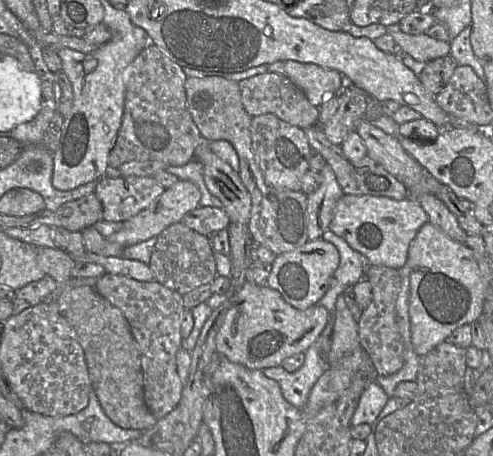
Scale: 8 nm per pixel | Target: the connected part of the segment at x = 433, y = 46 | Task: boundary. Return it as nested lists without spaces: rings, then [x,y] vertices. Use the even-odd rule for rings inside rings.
[[[398,23],[386,28],[394,37],[397,46],[416,60],[429,62],[450,54],[449,42],[434,39],[425,33],[407,34],[400,29]]]

